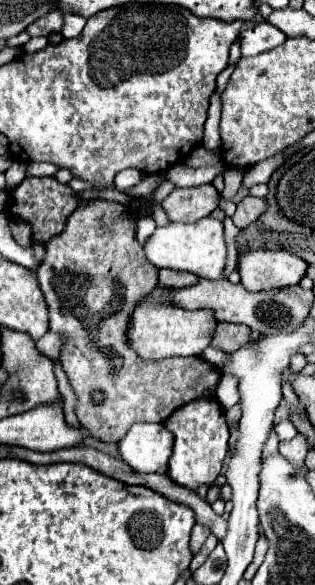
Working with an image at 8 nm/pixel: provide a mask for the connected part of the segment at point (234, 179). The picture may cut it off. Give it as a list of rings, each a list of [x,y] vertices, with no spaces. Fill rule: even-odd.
[[[225,169],[223,177],[225,177],[225,189],[223,189],[221,197],[223,197],[223,199],[227,199],[227,201],[233,201],[233,197],[235,197],[237,189],[241,187],[243,173],[237,173],[237,169]]]

